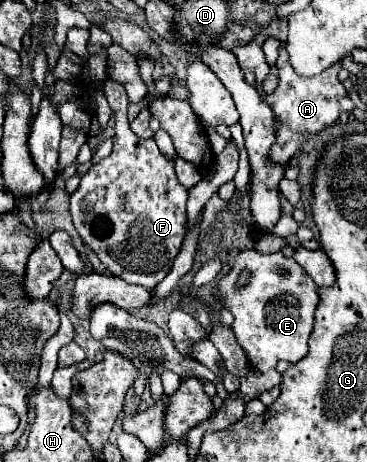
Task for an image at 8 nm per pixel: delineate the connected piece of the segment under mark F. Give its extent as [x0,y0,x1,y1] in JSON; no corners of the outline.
[70,79,188,289]

